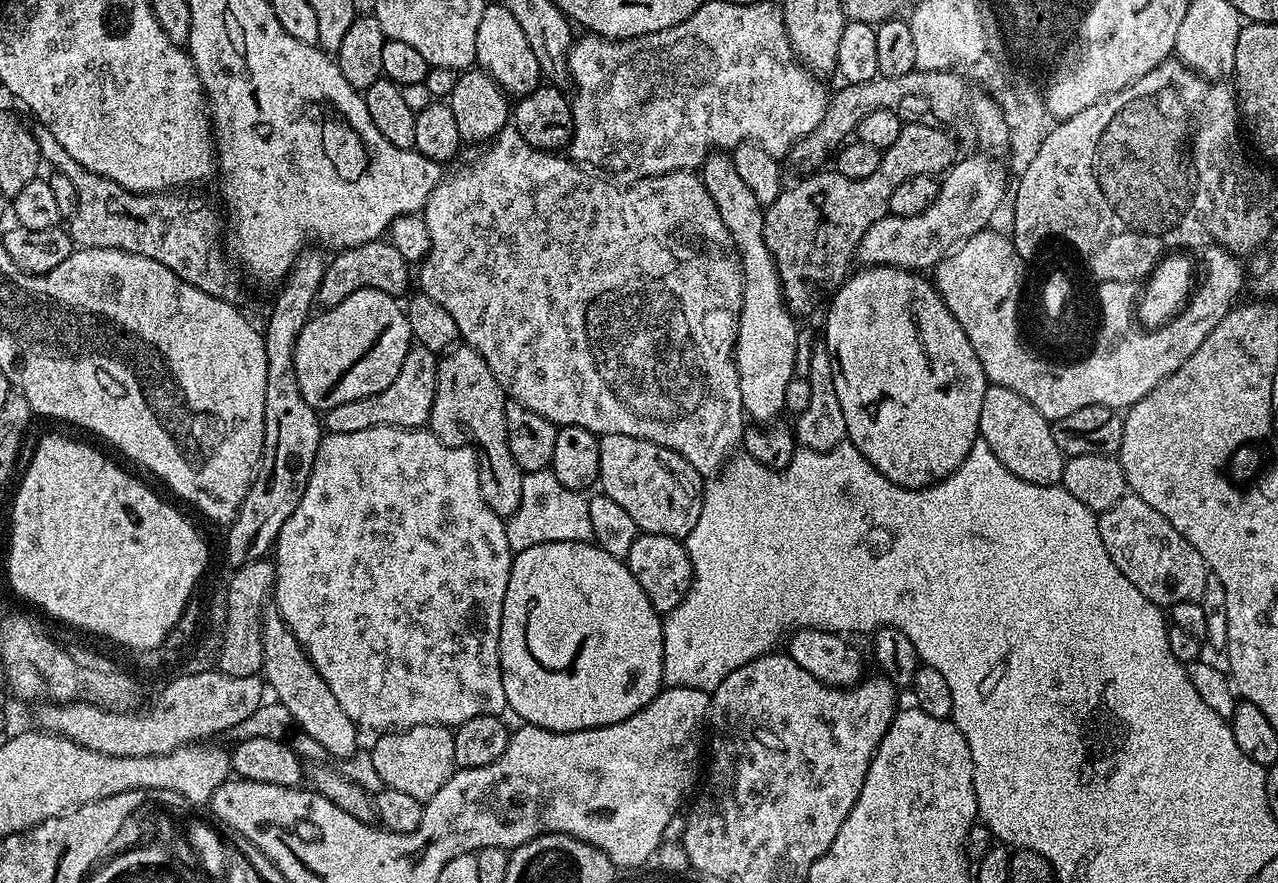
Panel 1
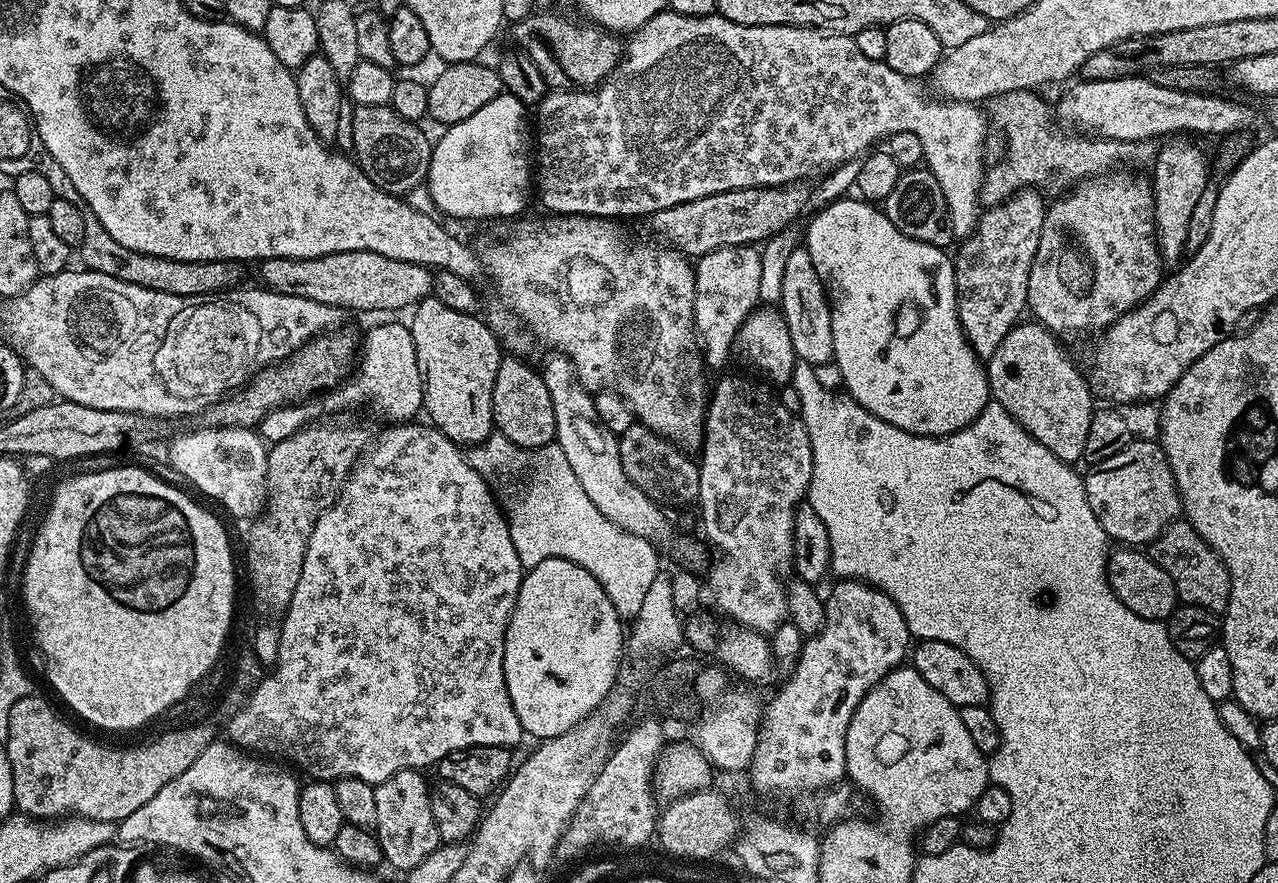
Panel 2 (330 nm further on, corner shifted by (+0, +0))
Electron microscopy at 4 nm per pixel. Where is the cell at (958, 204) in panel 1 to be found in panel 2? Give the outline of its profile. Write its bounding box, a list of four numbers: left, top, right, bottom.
[1058,74,1256,140]

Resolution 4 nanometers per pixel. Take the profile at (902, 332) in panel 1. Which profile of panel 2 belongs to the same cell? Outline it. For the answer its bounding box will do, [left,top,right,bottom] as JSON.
[806,198,990,436]

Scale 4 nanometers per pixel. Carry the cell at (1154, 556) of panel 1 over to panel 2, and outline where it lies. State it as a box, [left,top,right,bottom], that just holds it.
[1150,518,1230,614]

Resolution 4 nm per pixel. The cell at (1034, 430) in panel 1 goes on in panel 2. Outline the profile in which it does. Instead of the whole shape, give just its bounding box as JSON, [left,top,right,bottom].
[986,322,1094,465]

